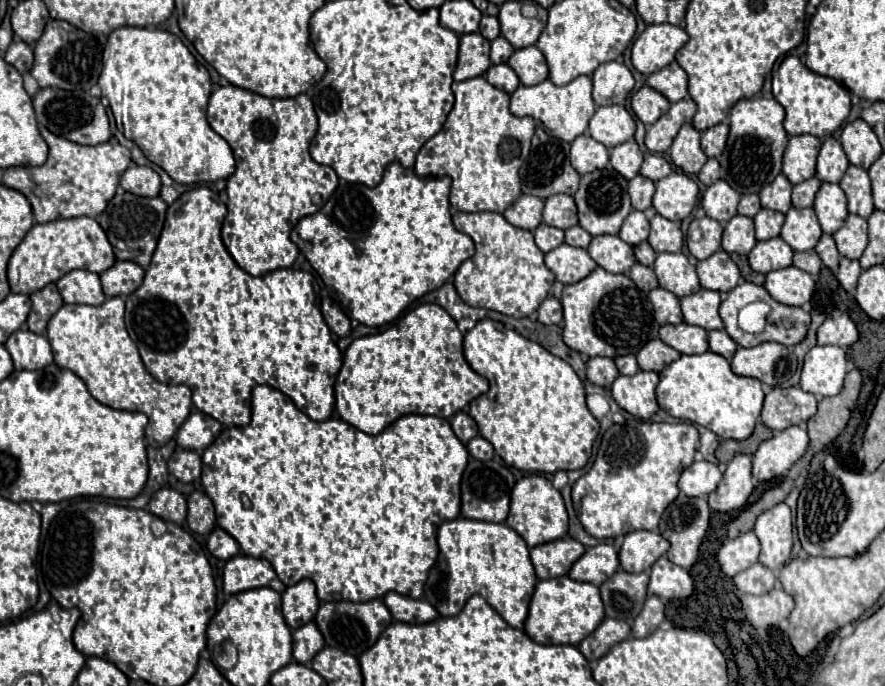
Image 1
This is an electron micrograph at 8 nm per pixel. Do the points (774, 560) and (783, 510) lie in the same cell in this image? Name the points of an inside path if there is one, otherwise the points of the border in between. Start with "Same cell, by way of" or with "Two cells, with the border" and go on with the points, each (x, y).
Same cell, by way of (775, 536)

